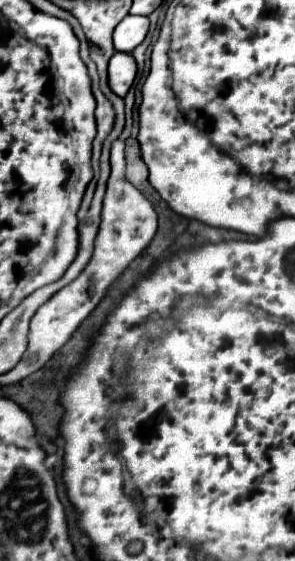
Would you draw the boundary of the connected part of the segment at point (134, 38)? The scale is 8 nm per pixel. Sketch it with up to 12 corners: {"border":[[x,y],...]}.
{"border":[[124,17],[114,29],[120,53],[132,53],[148,33],[148,17]]}

